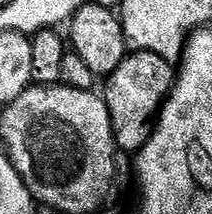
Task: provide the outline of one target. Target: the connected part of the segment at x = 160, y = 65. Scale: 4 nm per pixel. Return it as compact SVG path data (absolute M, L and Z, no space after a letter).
M132 51L121 61L121 65L117 65L115 72L106 76L105 98L120 152L138 153L151 140L155 121L175 85L176 74L176 68L164 57L151 52Z

